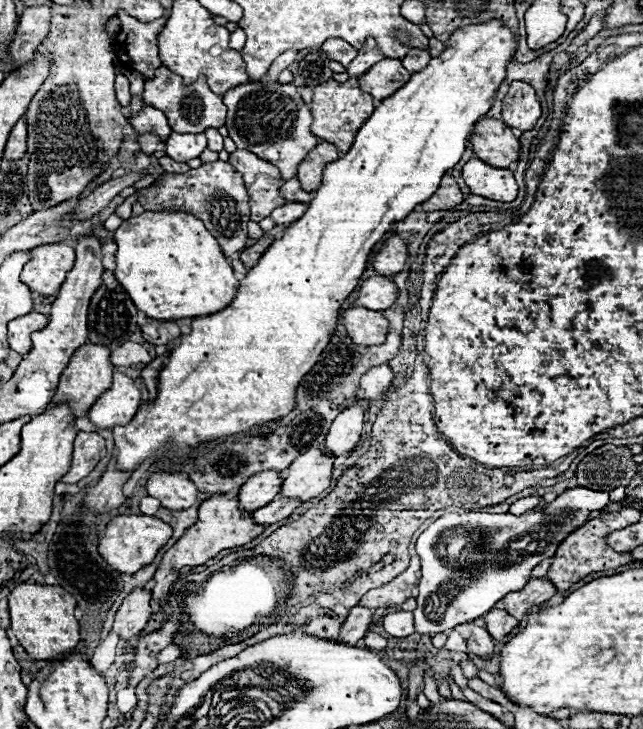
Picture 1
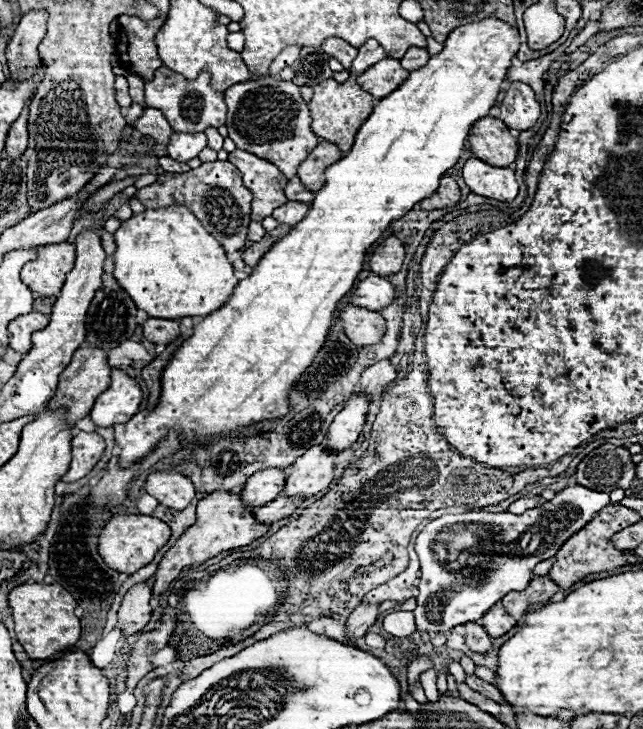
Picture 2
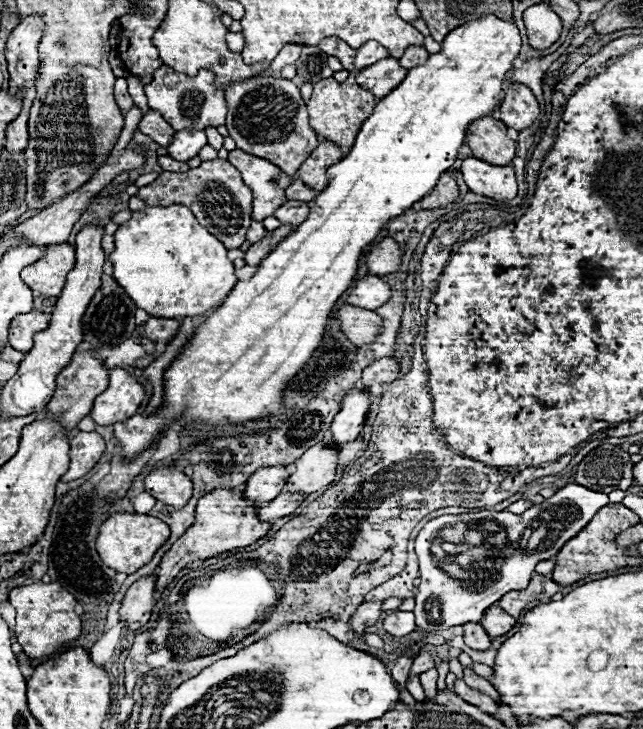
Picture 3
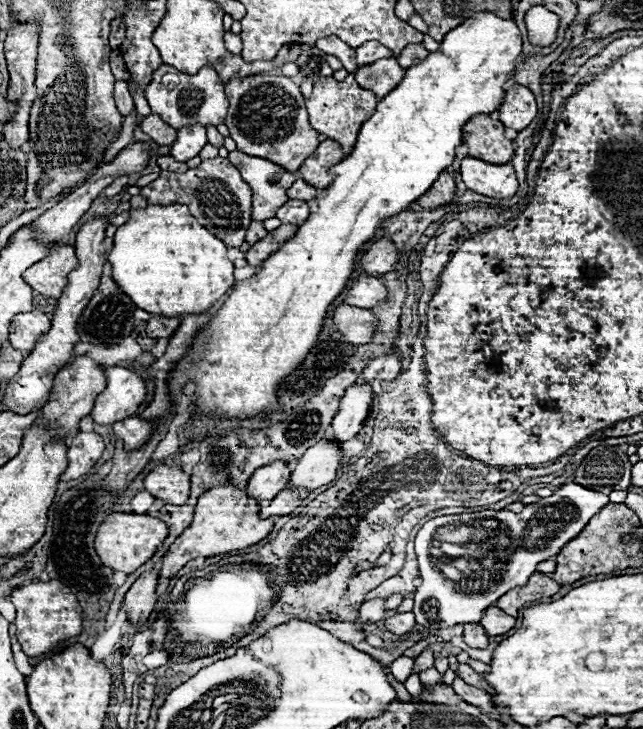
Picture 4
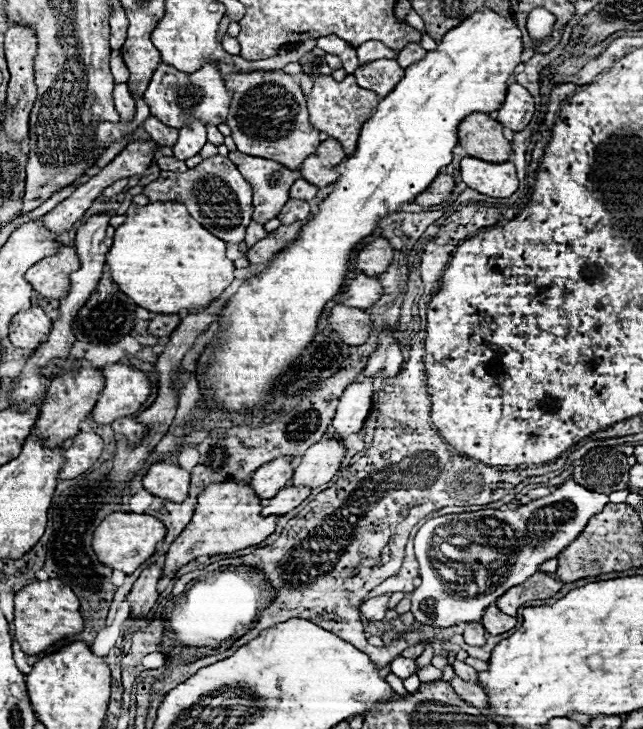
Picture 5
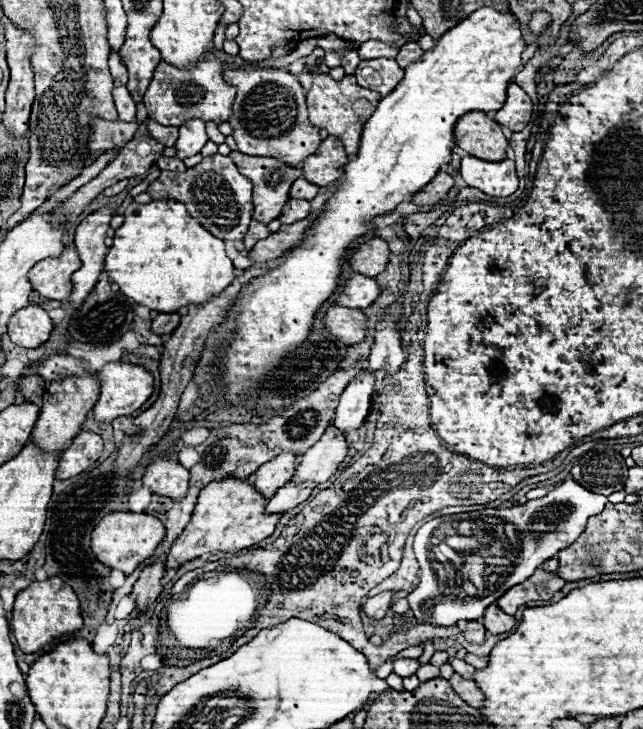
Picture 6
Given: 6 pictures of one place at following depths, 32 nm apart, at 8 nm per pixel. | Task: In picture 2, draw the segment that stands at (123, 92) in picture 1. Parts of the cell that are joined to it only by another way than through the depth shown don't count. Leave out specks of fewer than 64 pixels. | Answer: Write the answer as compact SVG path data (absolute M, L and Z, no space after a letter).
M116 76L116 100L122 108L128 108L132 104L132 98L128 94L128 80L126 76Z

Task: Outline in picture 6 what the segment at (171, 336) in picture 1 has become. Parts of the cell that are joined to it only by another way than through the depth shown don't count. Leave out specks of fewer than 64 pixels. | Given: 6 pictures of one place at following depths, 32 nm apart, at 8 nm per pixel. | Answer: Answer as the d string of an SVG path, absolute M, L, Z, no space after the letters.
M174 312L174 314L158 314L158 316L152 320L150 330L152 330L154 334L160 334L160 336L172 334L172 332L176 330L176 326L180 324L180 320L182 320L182 312Z

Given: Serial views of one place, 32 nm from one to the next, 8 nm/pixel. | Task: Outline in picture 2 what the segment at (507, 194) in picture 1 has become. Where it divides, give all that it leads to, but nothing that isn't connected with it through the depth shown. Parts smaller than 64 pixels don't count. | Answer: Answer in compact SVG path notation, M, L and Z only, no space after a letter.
M470 158L462 168L462 176L470 190L478 196L486 196L500 202L512 202L518 194L514 170L510 168L496 168L478 158Z

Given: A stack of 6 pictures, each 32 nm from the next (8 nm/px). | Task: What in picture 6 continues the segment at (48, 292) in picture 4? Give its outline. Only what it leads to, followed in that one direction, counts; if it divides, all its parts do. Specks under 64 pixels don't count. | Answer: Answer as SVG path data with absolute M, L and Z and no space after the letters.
M64 248L60 258L46 258L32 266L28 280L34 290L48 300L64 300L72 292L72 272L80 268L80 258L74 248Z

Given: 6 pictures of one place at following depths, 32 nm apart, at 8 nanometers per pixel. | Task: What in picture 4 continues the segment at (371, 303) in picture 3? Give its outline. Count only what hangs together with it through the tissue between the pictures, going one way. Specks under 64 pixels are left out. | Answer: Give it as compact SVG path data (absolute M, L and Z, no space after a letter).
M360 276L352 288L348 288L346 294L346 304L358 306L358 308L368 308L372 310L374 306L382 304L388 298L388 288L382 284L380 278L376 276Z

